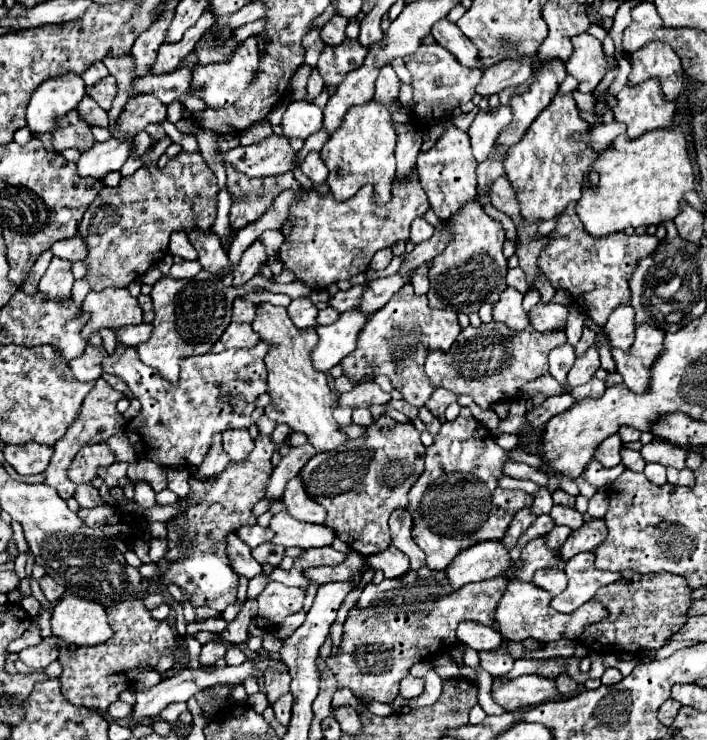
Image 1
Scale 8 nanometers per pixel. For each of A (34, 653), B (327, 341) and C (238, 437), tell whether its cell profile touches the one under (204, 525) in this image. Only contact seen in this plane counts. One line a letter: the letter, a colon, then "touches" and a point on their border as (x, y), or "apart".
A: apart
B: apart
C: touches (245, 455)

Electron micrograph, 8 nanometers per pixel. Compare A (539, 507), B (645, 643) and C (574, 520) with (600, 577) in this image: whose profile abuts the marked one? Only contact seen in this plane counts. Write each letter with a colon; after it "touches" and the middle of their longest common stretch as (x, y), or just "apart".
A: apart
B: touches (608, 584)
C: apart

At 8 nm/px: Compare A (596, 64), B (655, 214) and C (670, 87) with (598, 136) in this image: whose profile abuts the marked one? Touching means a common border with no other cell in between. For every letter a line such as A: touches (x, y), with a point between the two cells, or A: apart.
A: apart
B: touches (611, 143)
C: apart

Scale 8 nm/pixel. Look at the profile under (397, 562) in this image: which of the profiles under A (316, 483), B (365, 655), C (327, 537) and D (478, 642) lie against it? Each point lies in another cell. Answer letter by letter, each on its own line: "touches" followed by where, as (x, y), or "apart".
A: touches (378, 553)
B: touches (399, 577)
C: apart
D: apart

